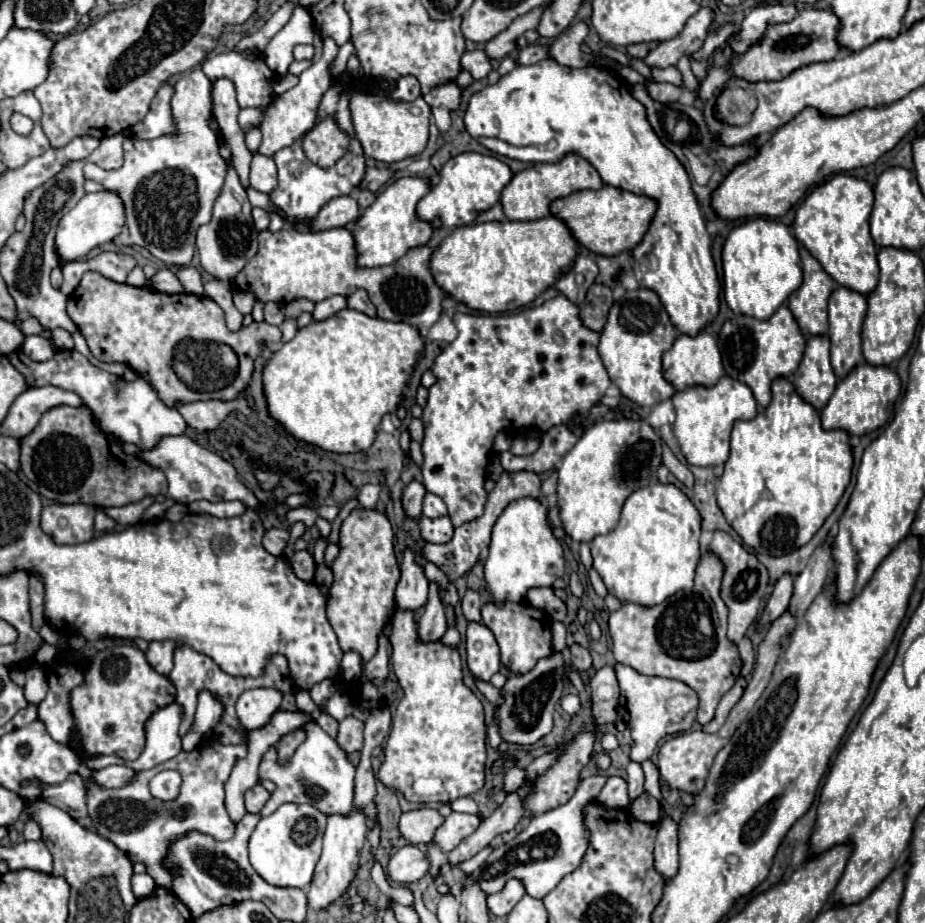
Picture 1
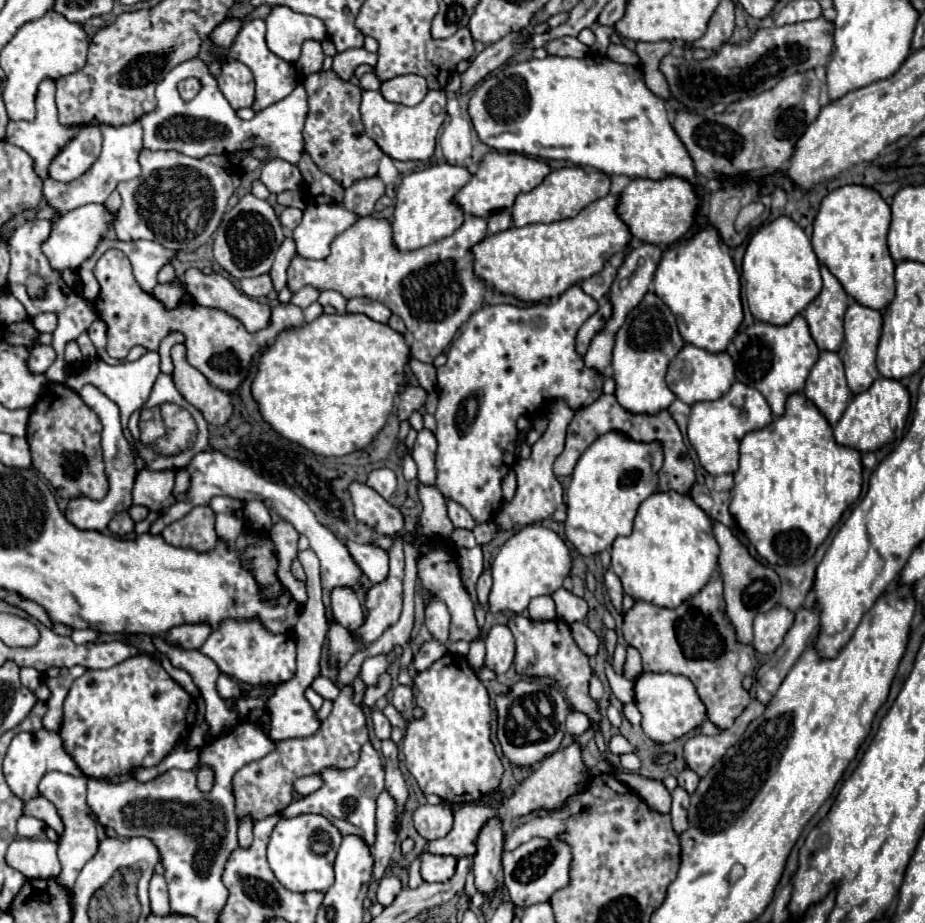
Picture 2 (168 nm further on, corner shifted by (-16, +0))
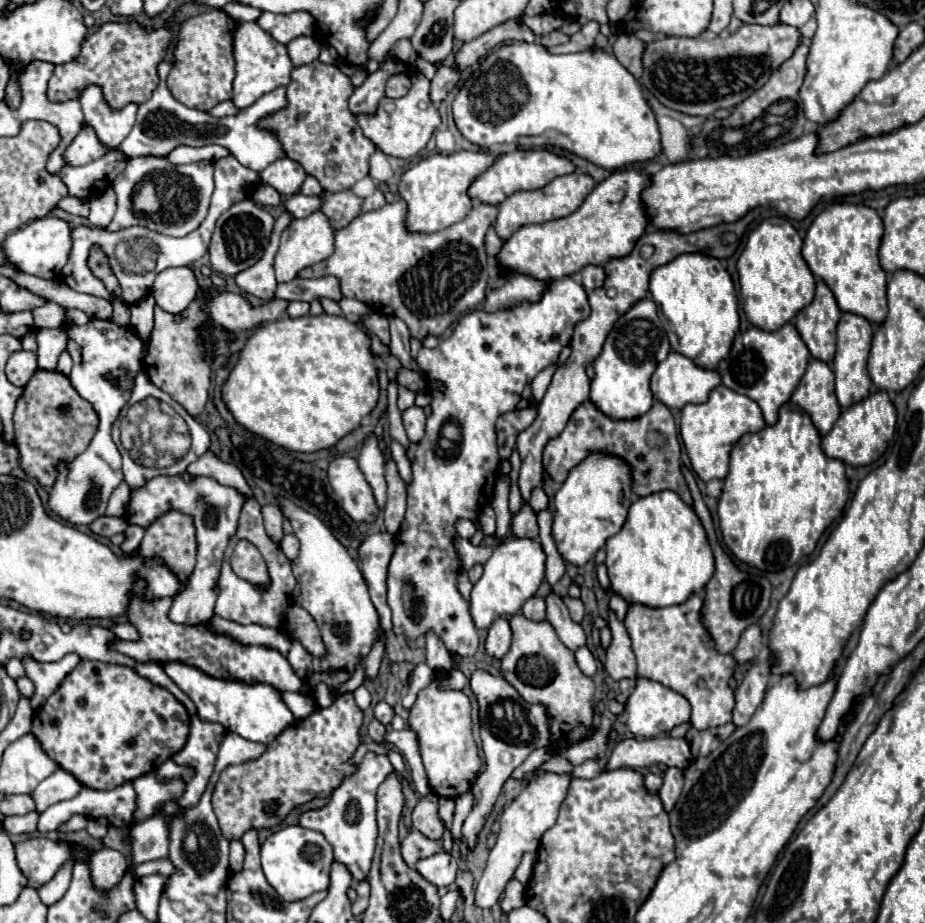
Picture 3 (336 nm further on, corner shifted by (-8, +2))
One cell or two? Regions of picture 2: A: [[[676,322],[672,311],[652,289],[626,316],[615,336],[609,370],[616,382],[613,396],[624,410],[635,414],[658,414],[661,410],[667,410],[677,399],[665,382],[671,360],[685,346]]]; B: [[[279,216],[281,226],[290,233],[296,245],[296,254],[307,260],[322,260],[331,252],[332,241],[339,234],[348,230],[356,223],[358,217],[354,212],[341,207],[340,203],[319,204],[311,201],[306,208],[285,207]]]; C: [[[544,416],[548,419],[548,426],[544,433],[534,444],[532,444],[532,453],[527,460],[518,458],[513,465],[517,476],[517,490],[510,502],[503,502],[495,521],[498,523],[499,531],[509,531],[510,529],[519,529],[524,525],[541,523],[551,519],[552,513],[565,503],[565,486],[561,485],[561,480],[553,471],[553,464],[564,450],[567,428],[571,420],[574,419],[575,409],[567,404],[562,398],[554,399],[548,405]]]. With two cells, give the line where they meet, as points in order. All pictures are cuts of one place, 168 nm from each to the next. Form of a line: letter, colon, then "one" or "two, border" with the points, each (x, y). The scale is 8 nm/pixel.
A: one
B: two, border (303, 209), (299, 224), (288, 232)
C: one

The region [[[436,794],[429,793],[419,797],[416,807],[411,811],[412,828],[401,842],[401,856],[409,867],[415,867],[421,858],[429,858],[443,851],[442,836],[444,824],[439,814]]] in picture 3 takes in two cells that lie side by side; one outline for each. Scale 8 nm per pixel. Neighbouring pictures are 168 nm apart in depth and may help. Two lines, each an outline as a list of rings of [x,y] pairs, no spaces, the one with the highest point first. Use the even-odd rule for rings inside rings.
[[[433,793],[419,797],[416,807],[411,811],[412,827],[432,840],[442,839],[444,832],[444,824],[438,816],[438,798]]]
[[[412,827],[401,842],[401,856],[407,866],[414,868],[421,858],[429,858],[443,851],[442,845],[441,839],[425,838],[424,834]]]

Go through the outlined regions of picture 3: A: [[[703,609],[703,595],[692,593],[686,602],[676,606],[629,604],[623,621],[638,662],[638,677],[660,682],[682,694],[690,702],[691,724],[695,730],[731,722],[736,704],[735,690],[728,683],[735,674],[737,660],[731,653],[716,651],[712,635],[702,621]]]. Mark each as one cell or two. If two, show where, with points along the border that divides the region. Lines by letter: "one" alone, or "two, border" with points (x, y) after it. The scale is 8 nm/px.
A: one

